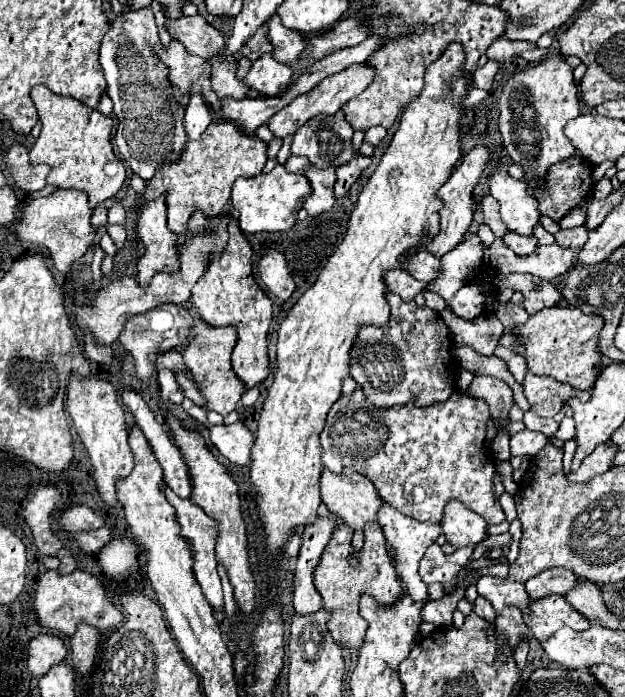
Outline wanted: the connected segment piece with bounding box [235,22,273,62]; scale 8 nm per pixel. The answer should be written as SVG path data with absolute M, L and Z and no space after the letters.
M267 22L255 32L255 36L251 38L251 40L247 40L247 44L243 46L243 50L235 56L237 60L241 58L241 56L247 56L249 60L257 60L261 54L265 54L265 52L271 52L273 50L273 44L271 44L271 40L269 40L269 36L267 36Z

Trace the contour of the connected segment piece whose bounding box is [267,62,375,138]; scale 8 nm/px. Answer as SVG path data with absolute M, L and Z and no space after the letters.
M367 62L351 64L351 68L345 68L343 72L337 72L335 76L327 76L327 80L319 82L319 86L315 86L311 92L297 96L287 108L283 108L275 116L271 116L267 126L277 138L285 138L287 134L293 134L299 126L303 126L309 118L313 118L317 114L335 114L347 100L359 96L371 84L373 78L375 78L375 68L371 68Z

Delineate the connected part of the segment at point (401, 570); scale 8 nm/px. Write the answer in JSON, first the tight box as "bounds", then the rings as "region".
{"bounds":[379,504,442,602],"region":[[[383,504],[383,508],[379,510],[379,526],[387,538],[387,542],[391,544],[391,550],[393,550],[393,562],[395,562],[395,568],[397,568],[397,574],[399,578],[403,580],[409,596],[413,600],[421,600],[421,602],[427,602],[429,600],[429,592],[427,592],[427,586],[423,586],[423,580],[419,580],[419,574],[417,574],[417,568],[419,568],[419,560],[421,556],[425,554],[427,546],[431,546],[437,536],[442,532],[439,532],[439,524],[427,524],[427,522],[419,522],[419,520],[411,520],[409,516],[403,516],[401,512],[397,512],[393,506],[389,504]]]}

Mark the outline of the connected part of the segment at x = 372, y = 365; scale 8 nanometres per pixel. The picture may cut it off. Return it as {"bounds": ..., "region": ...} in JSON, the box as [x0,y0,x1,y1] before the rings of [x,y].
{"bounds":[351,292,457,410],"region":[[[393,292],[387,294],[387,302],[391,306],[389,328],[361,328],[351,348],[351,378],[365,392],[365,400],[381,410],[403,406],[409,400],[415,400],[419,406],[445,402],[455,392],[457,368],[447,326],[431,308],[419,308],[415,302],[403,302]]]}

